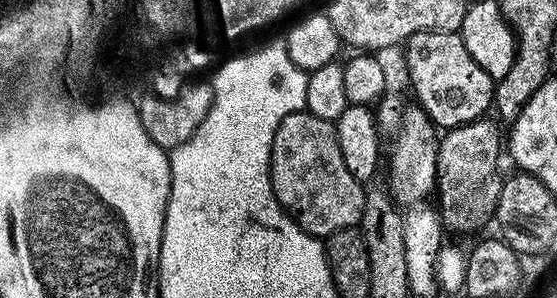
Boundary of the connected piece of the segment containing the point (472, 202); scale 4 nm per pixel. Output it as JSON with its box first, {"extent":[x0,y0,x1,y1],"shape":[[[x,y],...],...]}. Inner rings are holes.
{"extent":[436,119,504,233],"shape":[[[479,119],[464,123],[455,129],[447,129],[438,141],[438,179],[436,182],[436,208],[442,224],[454,233],[474,233],[495,220],[498,211],[498,200],[502,190],[503,174],[498,174],[498,156],[504,153],[504,137],[498,134],[496,126],[490,119]]]}

